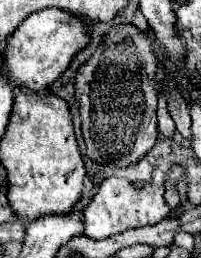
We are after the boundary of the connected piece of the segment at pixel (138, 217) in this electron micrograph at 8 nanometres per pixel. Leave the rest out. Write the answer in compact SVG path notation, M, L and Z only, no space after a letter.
M154 170L152 182L148 182L142 190L134 190L132 184L124 178L110 176L100 184L94 200L84 208L84 236L92 240L106 240L124 230L154 226L168 214L170 208L164 202L164 174L160 170Z

